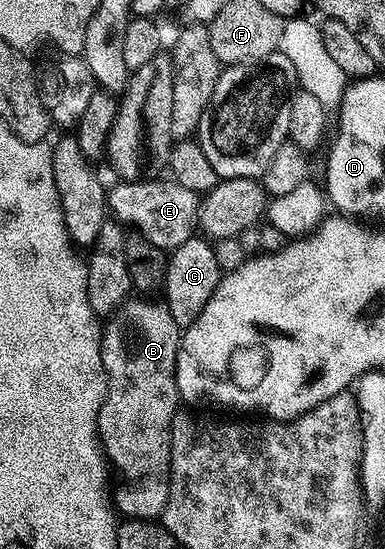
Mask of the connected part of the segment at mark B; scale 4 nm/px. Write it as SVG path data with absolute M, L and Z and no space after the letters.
M131 296L126 302L121 303L115 311L106 319L101 330L99 343L101 344L101 360L107 373L107 395L103 401L103 407L99 413L99 441L103 448L103 453L109 463L110 469L119 473L119 483L113 486L113 506L120 515L127 518L141 518L144 520L155 520L162 515L167 497L169 496L169 480L171 479L171 425L175 411L180 409L181 399L177 380L175 379L175 369L177 368L177 356L181 349L181 328L169 316L169 308L166 301L158 300L154 302L151 296Z

